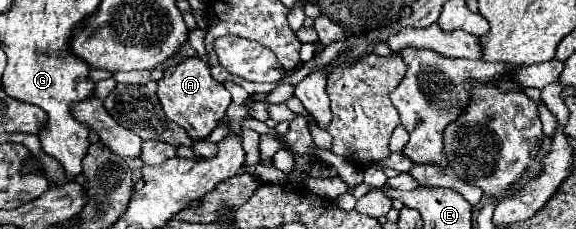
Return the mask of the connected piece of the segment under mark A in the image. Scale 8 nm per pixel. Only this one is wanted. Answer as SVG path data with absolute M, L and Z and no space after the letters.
M187 57L175 67L165 69L163 79L157 83L157 97L163 105L165 115L171 121L179 123L191 139L207 137L213 131L213 127L219 123L219 119L225 115L231 103L229 91L211 77L209 65L199 57Z

